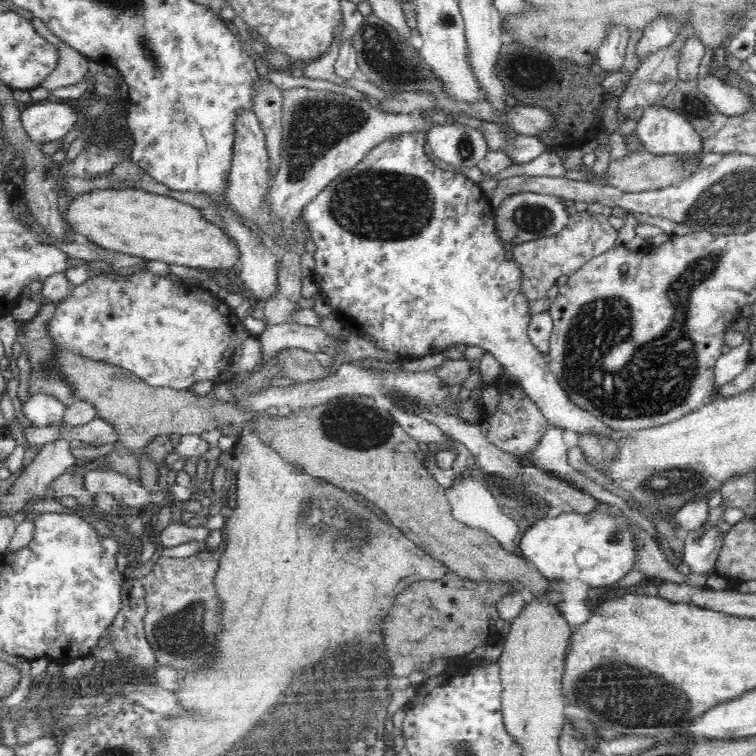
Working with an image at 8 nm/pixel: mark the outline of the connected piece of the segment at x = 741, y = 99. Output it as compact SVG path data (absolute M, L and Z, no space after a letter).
M711 71L708 75L699 75L697 78L698 88L708 97L716 108L726 117L732 116L742 116L745 115L746 112L750 112L750 110L754 110L754 100L748 96L748 94L744 94L739 87L730 86L730 84L726 84L724 80L720 80L720 77L712 76Z

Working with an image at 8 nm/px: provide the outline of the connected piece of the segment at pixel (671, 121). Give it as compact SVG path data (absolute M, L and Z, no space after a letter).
M656 104L648 106L643 109L642 118L637 124L638 127L635 129L634 134L639 140L643 151L654 155L676 157L686 165L698 163L706 153L701 135L681 114L674 112L672 109L657 106Z

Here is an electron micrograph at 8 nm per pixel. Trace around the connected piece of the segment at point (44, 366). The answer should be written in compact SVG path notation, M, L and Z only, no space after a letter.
M52 302L41 305L40 312L30 321L21 323L20 337L24 350L30 355L30 376L28 378L28 395L35 392L46 392L62 401L66 407L72 406L76 398L69 386L49 368L51 356L57 346L47 339L45 326L55 311Z

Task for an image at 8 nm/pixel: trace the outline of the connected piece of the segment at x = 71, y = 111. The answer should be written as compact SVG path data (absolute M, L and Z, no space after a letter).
M52 99L30 103L21 112L24 131L41 145L61 140L80 120L77 108Z

